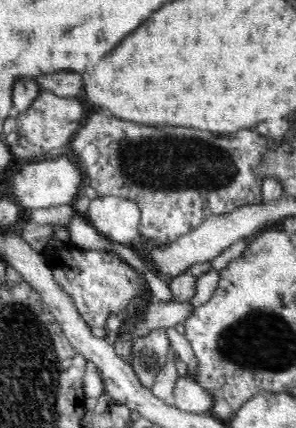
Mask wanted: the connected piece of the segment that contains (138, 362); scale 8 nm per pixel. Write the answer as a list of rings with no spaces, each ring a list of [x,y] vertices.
[[[152,329],[147,335],[134,339],[130,365],[146,388],[154,386],[158,371],[168,359],[170,348],[165,329]]]

